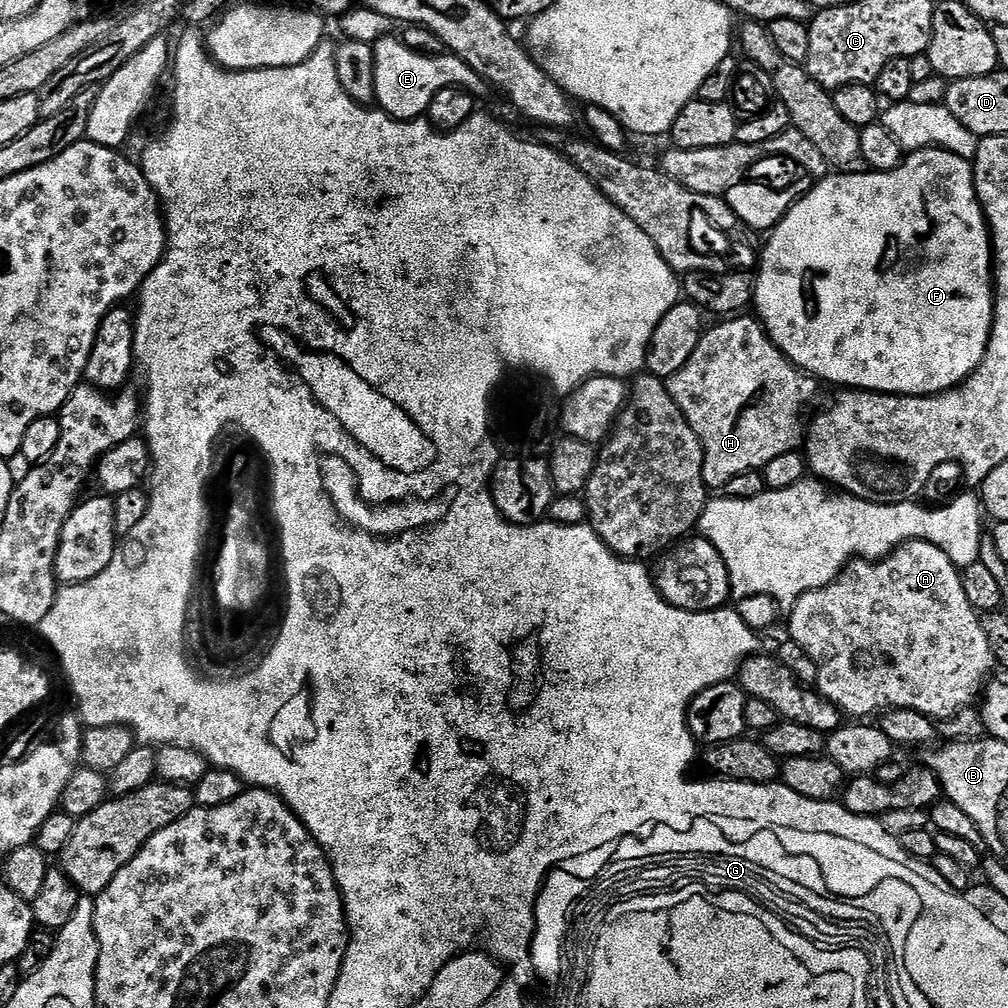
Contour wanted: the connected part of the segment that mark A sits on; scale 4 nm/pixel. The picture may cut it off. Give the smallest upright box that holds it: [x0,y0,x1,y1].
[787,540,994,722]

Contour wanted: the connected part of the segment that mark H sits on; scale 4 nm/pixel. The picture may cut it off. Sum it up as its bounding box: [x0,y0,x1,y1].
[666,314,818,490]

